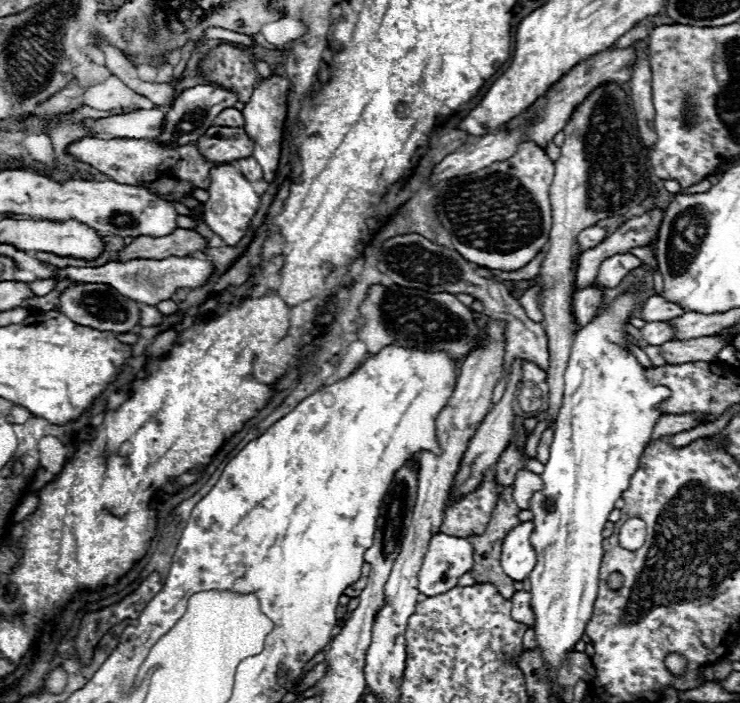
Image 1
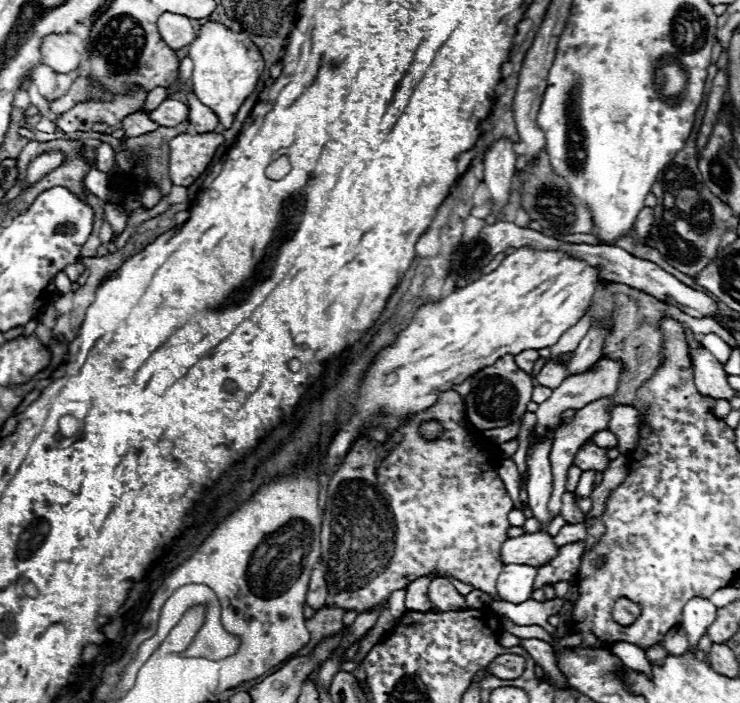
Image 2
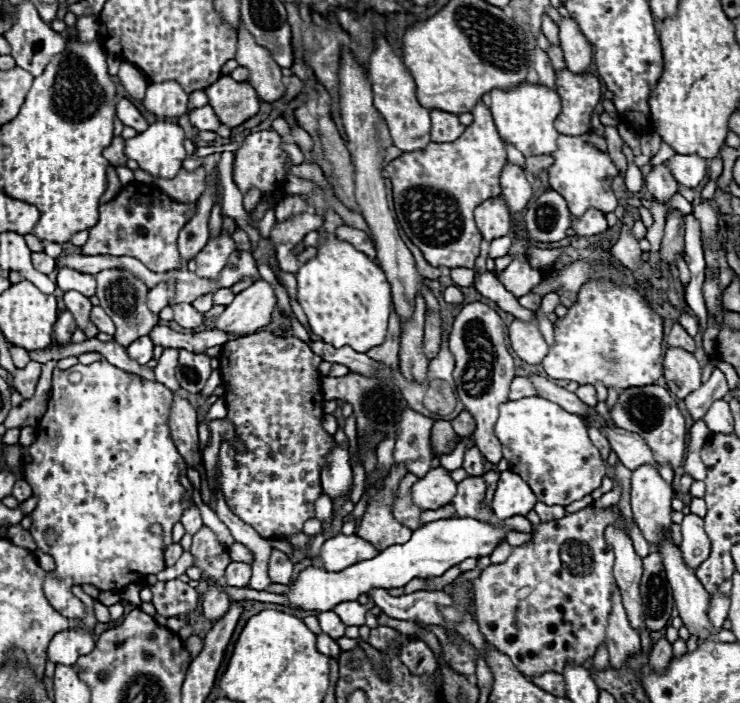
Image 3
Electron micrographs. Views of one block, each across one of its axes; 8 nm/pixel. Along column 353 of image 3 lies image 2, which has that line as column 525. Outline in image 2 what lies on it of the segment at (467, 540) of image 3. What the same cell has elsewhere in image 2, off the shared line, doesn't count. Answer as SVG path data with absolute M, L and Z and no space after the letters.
M506 564L496 580L496 592L504 602L522 604L534 590L534 578L536 568L526 564Z

